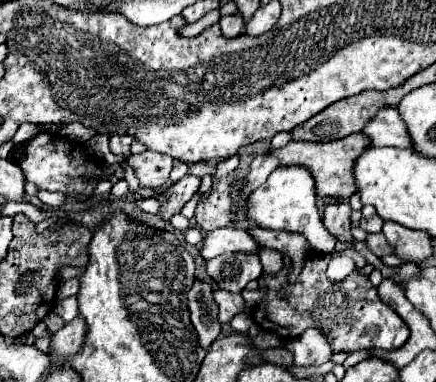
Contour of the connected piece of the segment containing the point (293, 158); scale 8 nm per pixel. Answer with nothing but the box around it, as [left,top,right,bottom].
[266,133,370,197]

